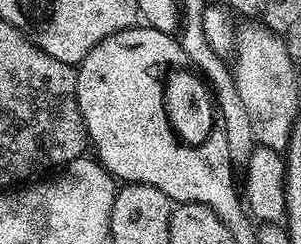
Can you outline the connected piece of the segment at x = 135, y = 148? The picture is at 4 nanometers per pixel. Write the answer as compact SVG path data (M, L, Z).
M136 24L113 36L105 36L105 40L78 63L75 95L87 125L88 139L99 149L98 161L120 183L152 186L165 192L172 203L196 202L208 206L218 218L231 218L231 222L235 222L235 218L245 211L245 206L231 179L233 163L228 141L212 95L206 92L200 96L199 102L195 102L195 76L196 71L178 37L157 32L146 24Z

